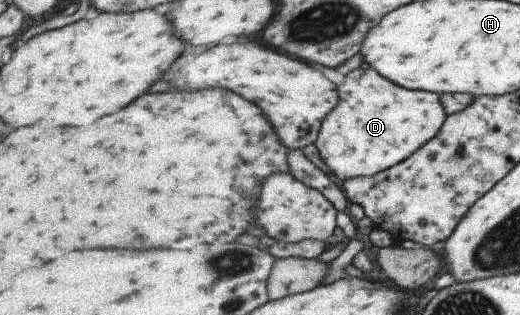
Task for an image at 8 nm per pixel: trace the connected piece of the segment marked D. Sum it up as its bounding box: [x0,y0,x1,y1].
[315,67,449,182]

